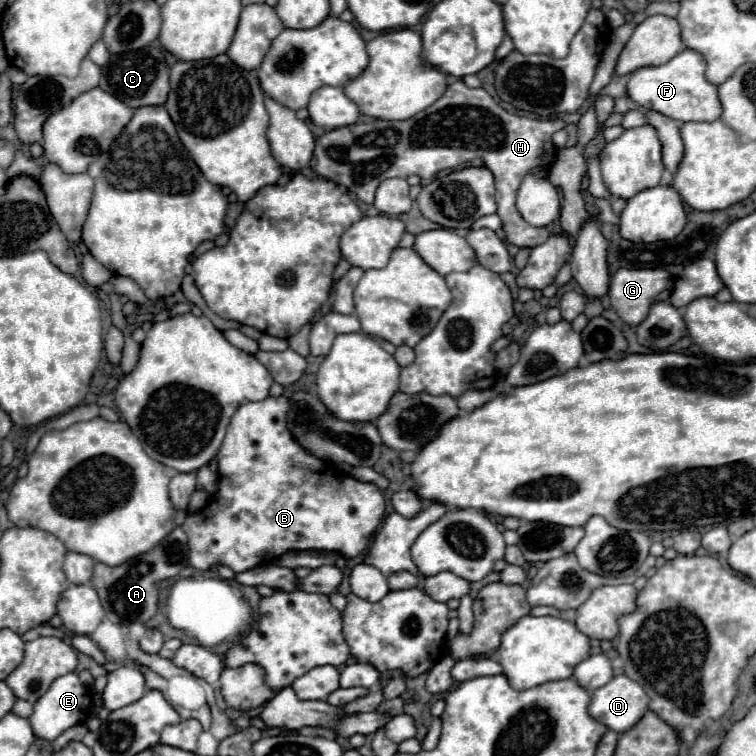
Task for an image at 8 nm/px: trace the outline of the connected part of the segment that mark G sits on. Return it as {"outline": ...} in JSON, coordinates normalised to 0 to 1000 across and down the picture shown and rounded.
{"outline":[[[821,354],[808,368],[806,399],[824,426],[843,431],[853,423],[861,402],[885,394],[888,384],[890,365],[874,354]]]}

